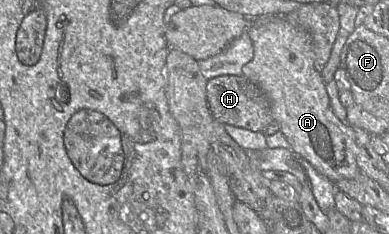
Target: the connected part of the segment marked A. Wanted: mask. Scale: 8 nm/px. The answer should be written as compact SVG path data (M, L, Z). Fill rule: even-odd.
M264 16L250 19L247 33L253 43L254 56L242 67L243 75L257 84L271 103L271 114L278 122L280 132L286 137L291 149L307 160L318 173L333 183L341 179L353 179L361 173L356 161L356 137L352 126L341 122L330 105L326 83L314 67L314 53L310 35L293 26L284 16Z

